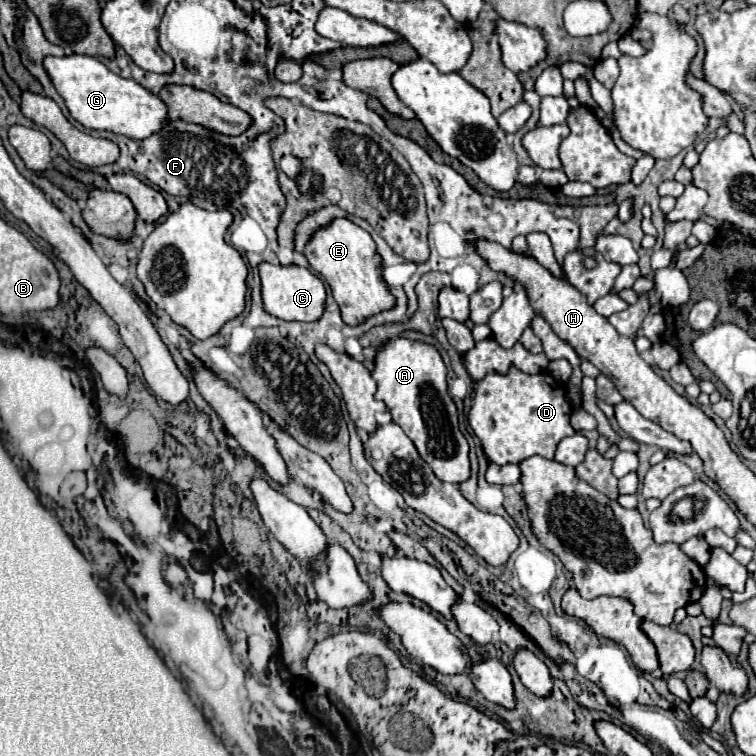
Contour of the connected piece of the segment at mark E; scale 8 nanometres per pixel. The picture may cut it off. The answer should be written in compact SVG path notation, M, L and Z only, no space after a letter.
M336 219L328 227L316 231L304 255L310 261L312 269L328 281L346 325L360 325L368 317L388 311L396 305L396 297L390 293L388 285L382 279L382 257L376 249L374 239L352 221Z

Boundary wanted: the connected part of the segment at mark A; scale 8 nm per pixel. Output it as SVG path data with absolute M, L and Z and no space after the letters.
M396 337L378 351L372 377L378 383L376 399L386 403L392 421L414 441L434 475L446 483L464 483L470 477L470 447L458 427L458 411L448 395L446 365L440 353L432 345Z

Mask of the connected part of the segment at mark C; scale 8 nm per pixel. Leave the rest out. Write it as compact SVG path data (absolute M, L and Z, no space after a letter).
M260 263L260 279L262 279L262 299L264 309L282 319L282 321L316 321L322 317L326 307L326 287L324 283L304 267L298 265L270 265Z

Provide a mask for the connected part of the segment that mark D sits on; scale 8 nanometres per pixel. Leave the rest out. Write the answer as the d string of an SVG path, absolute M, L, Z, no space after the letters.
M510 365L508 373L490 373L476 383L468 421L492 463L520 465L532 455L554 459L558 443L576 433L570 425L572 411L562 381L556 381L548 371L528 375Z

